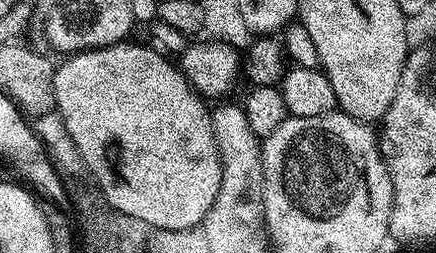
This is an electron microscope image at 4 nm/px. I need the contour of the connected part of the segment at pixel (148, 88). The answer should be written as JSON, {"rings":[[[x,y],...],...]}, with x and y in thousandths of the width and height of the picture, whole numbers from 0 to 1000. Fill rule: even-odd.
{"rings":[[[307,170],[245,178],[236,194],[204,194],[197,209],[177,209],[151,229],[154,241],[126,277],[126,431],[181,601],[181,621],[200,656],[197,680],[227,684],[227,715],[236,731],[241,775],[273,826],[291,826],[310,858],[337,858],[351,877],[356,905],[420,905],[463,893],[466,870],[479,850],[479,818],[489,818],[489,787],[498,787],[498,755],[507,755],[507,628],[498,597],[498,549],[489,534],[484,431],[477,403],[438,340],[420,292],[417,269],[392,241],[390,221],[376,217],[362,190]]]}

